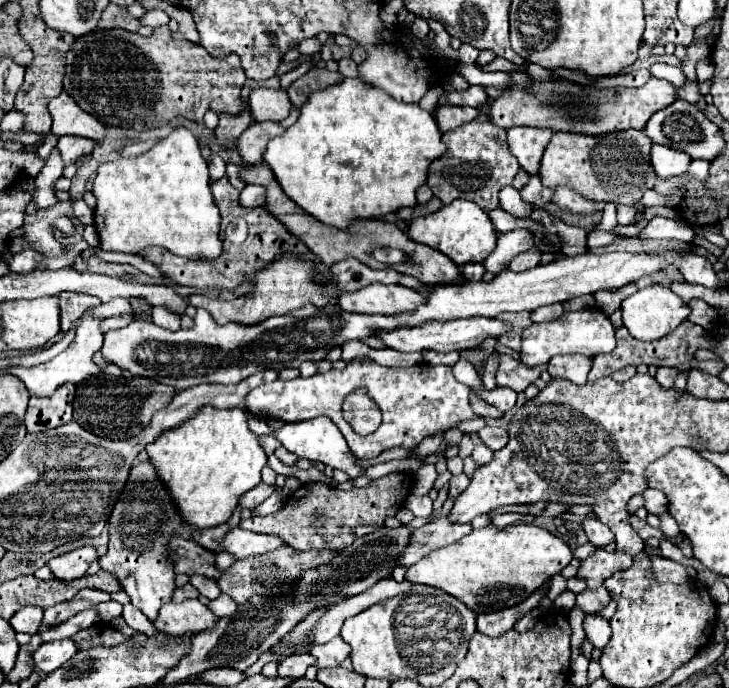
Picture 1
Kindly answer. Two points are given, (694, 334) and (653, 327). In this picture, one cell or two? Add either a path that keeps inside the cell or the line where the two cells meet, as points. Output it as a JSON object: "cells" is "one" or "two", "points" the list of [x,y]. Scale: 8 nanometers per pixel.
{"cells":"two","points":[[623,326],[626,327],[632,337],[640,341],[650,342],[666,337],[666,335],[675,331],[682,323],[687,321]]}

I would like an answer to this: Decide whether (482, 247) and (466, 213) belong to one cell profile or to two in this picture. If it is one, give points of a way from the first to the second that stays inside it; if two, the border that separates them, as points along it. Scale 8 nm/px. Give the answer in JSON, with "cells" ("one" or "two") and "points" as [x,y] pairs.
{"cells":"one","points":[[484,244]]}

